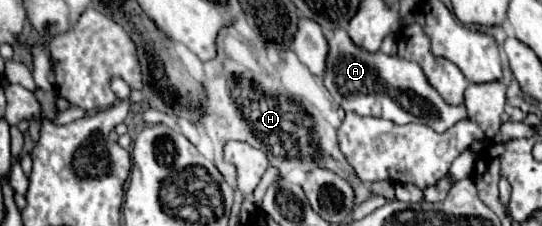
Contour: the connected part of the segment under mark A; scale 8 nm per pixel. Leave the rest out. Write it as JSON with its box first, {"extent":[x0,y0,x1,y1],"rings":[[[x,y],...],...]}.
{"extent":[323,27,467,133],"rings":[[[343,27],[333,29],[327,35],[327,43],[329,43],[329,55],[323,83],[331,93],[333,101],[345,111],[391,119],[399,125],[425,123],[439,133],[467,117],[465,105],[451,107],[441,99],[441,95],[427,83],[417,63],[401,59],[397,55],[385,55],[381,51],[375,53],[365,51],[363,47],[357,47],[349,39],[347,29]]]}

